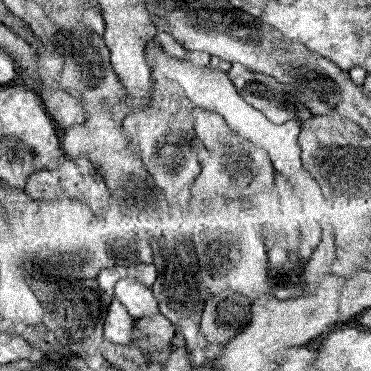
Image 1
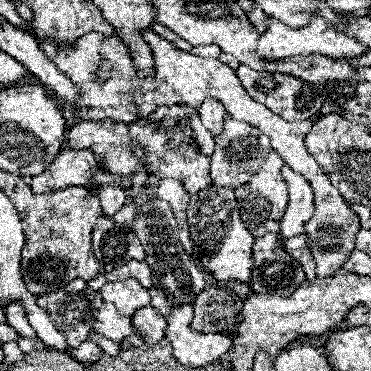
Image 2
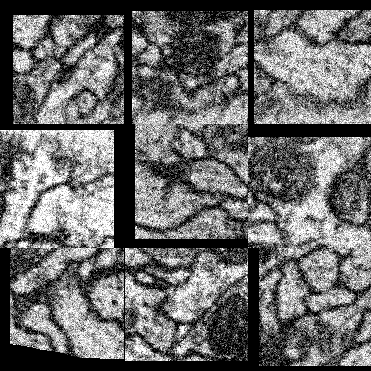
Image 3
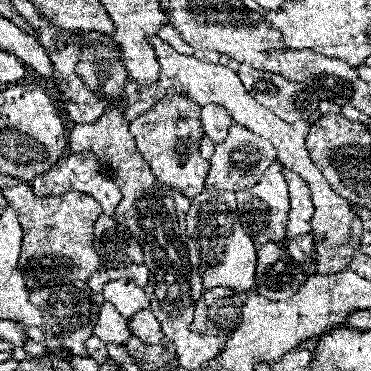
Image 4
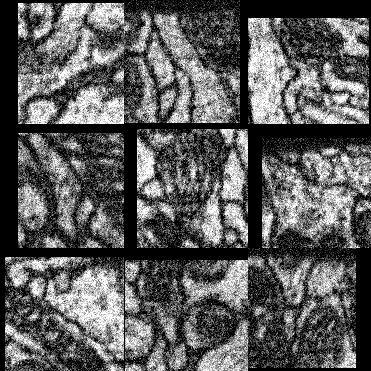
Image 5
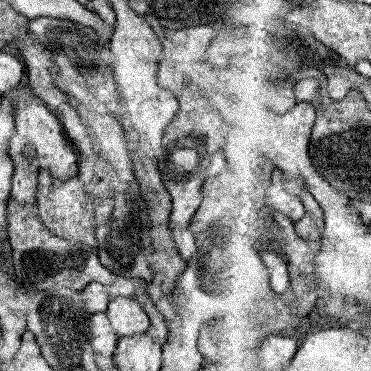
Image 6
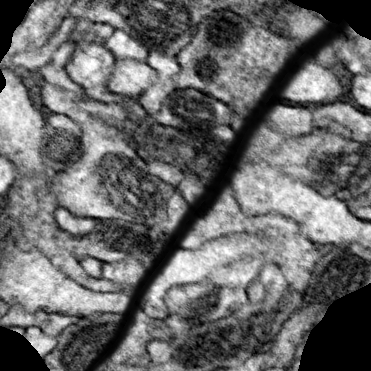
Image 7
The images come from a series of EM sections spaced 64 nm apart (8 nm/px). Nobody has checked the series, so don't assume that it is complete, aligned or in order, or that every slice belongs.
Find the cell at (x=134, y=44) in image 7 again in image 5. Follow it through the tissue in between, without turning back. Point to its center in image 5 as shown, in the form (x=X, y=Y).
(x=233, y=174)

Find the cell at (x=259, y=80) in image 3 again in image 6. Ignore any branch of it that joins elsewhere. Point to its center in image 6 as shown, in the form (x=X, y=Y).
(x=307, y=229)

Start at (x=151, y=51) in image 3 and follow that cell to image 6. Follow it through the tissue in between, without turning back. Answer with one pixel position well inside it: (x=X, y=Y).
(x=306, y=91)

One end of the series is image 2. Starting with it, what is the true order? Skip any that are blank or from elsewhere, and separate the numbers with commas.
2, 4, 1, 5, 7, 6, 3

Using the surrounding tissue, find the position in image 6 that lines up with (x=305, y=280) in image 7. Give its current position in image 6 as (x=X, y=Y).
(x=197, y=29)

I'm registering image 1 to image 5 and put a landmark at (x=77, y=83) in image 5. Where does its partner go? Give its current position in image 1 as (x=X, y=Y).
(x=327, y=331)

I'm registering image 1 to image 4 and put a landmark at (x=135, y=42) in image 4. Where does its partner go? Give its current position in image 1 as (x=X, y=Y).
(x=126, y=43)

